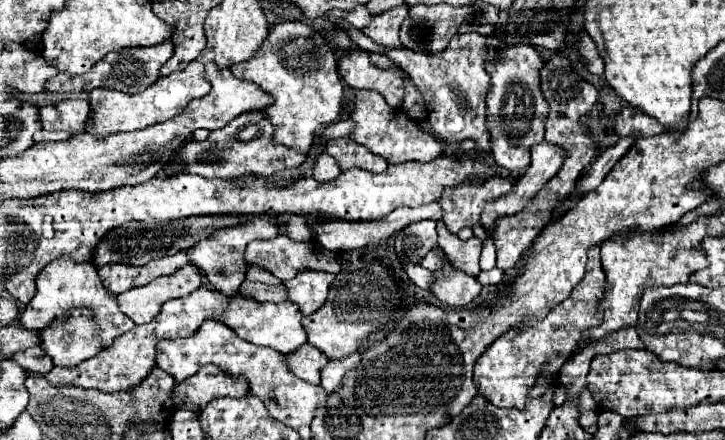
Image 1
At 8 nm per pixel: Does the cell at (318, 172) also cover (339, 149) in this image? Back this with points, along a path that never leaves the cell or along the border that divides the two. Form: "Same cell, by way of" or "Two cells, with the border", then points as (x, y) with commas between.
Two cells, with the border (325, 150), (327, 154), (330, 154), (333, 158), (335, 158), (337, 164), (339, 164), (339, 168), (341, 168), (342, 171)

